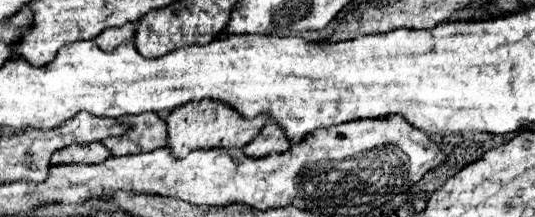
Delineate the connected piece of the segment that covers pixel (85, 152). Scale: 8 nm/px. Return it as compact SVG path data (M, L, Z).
M99 142L73 144L73 146L53 152L51 164L99 164L109 156L111 152Z

